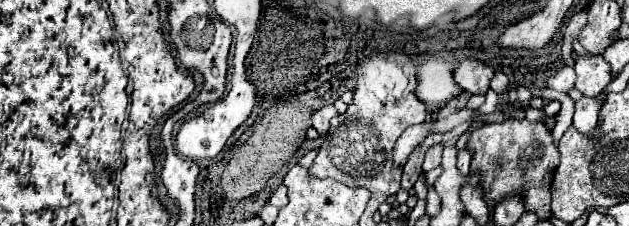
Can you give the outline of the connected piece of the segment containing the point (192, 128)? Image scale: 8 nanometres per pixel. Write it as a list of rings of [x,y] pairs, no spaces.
[[[232,61],[232,89],[226,93],[224,99],[220,99],[218,103],[214,103],[210,109],[206,109],[200,117],[194,117],[194,119],[186,119],[176,135],[176,149],[182,157],[188,157],[188,159],[210,159],[210,157],[216,157],[226,141],[232,137],[232,133],[250,117],[254,105],[256,105],[256,89],[254,85],[248,81],[246,77],[246,67],[242,67],[242,63],[238,61]]]

